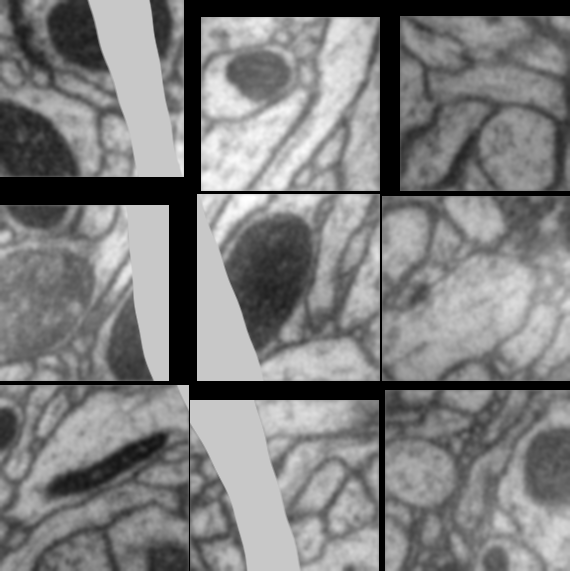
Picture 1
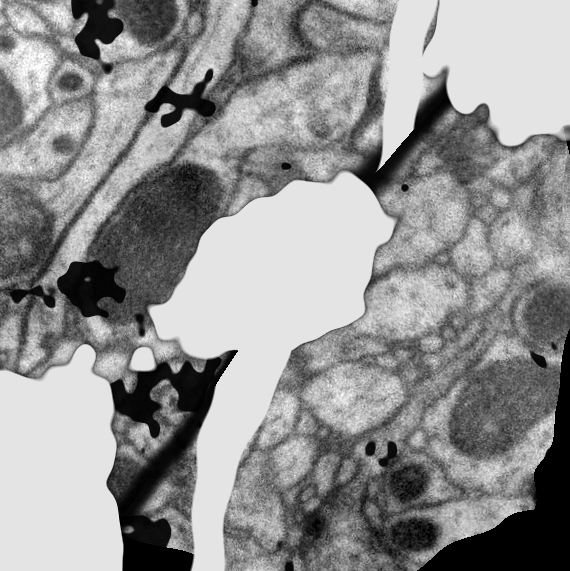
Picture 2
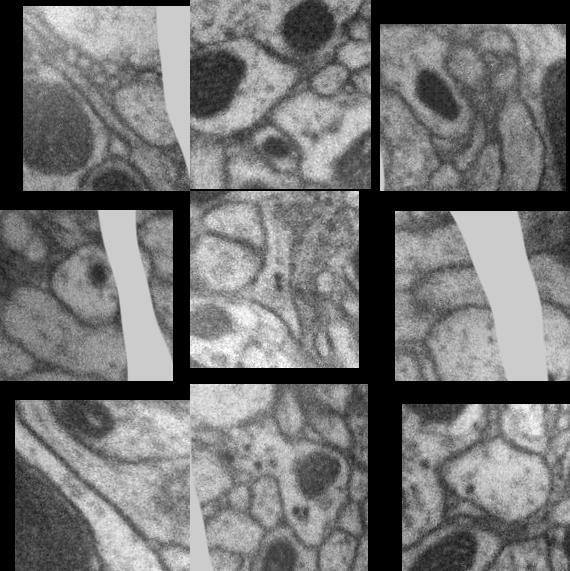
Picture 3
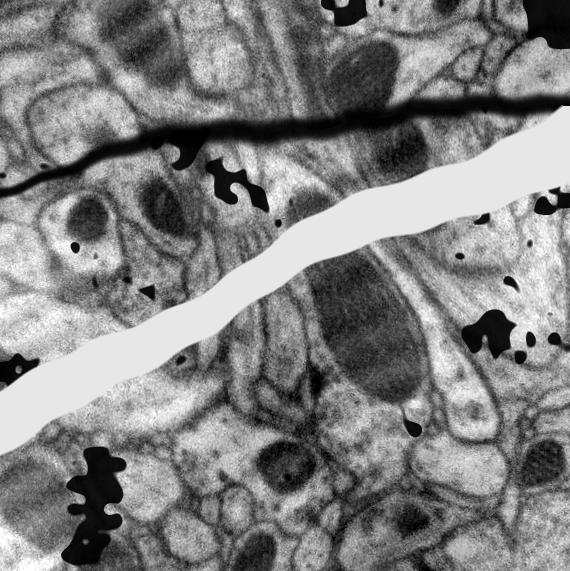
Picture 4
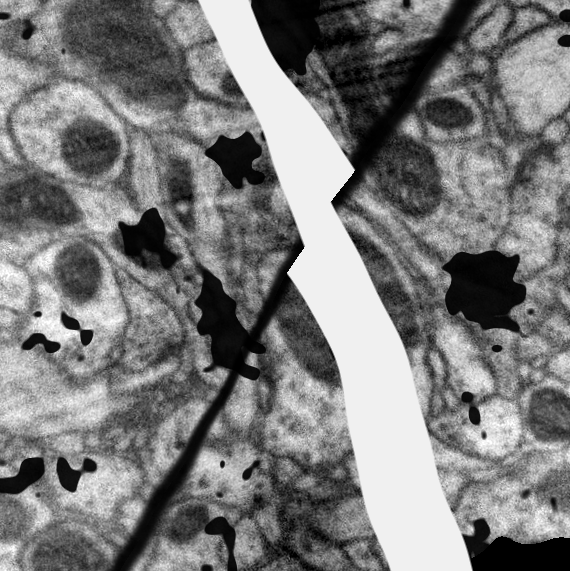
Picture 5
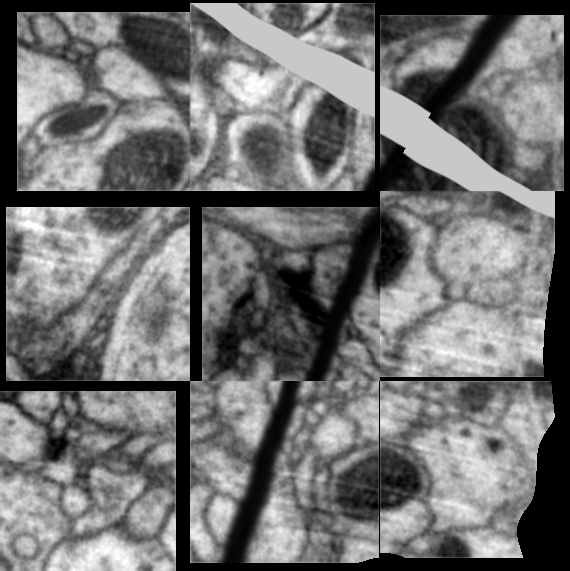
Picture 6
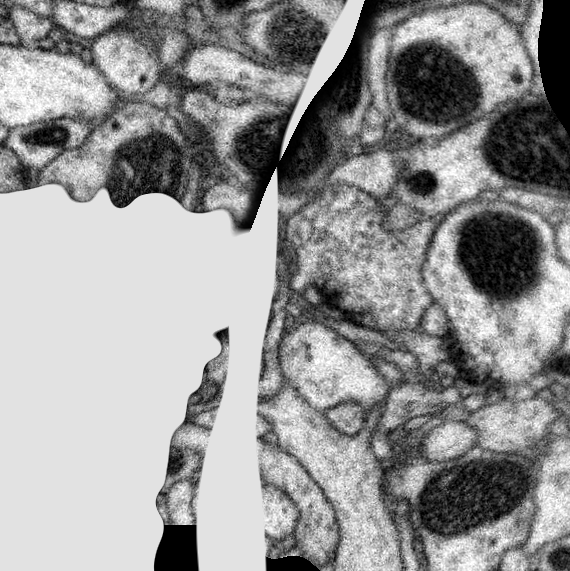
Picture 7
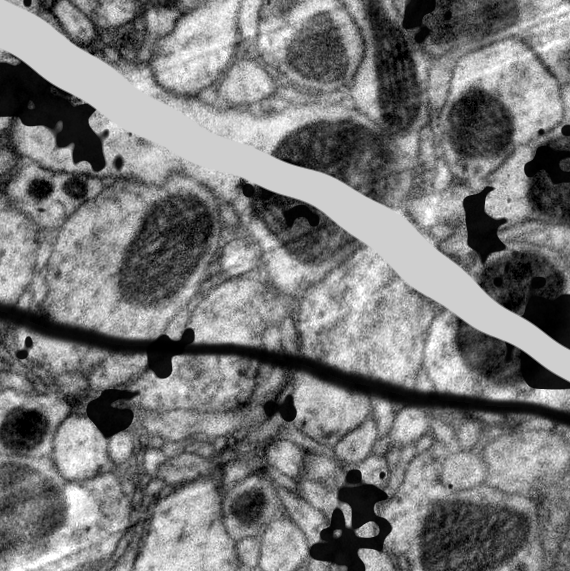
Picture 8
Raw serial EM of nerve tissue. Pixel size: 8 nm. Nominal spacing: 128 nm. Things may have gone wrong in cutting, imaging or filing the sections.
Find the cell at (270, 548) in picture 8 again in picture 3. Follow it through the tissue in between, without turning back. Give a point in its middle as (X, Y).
(335, 556)

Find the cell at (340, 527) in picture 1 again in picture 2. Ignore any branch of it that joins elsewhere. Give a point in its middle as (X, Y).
(280, 411)

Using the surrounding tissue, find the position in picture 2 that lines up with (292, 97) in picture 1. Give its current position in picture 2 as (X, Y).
(178, 31)

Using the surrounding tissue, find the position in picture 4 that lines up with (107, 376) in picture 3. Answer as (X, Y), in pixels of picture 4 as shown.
(104, 305)

